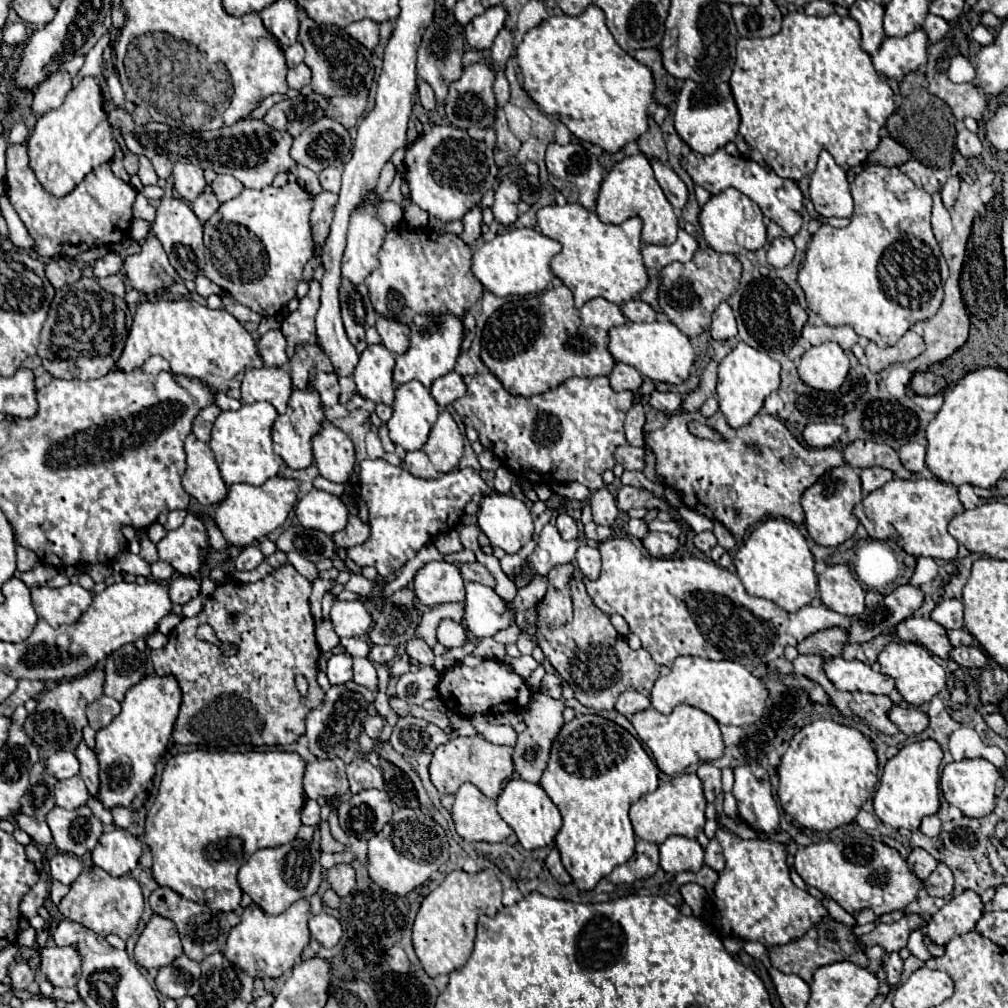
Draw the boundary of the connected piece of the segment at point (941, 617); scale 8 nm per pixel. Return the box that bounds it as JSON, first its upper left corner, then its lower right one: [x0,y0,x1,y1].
[930,599,964,629]

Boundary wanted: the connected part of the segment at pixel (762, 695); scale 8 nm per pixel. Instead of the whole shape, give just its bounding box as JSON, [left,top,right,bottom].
[650,657,768,725]

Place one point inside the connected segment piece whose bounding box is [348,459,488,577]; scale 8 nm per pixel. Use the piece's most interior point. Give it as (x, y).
(404, 512)

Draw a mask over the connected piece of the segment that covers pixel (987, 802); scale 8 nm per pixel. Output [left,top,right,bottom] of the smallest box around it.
[940,759,1000,817]

